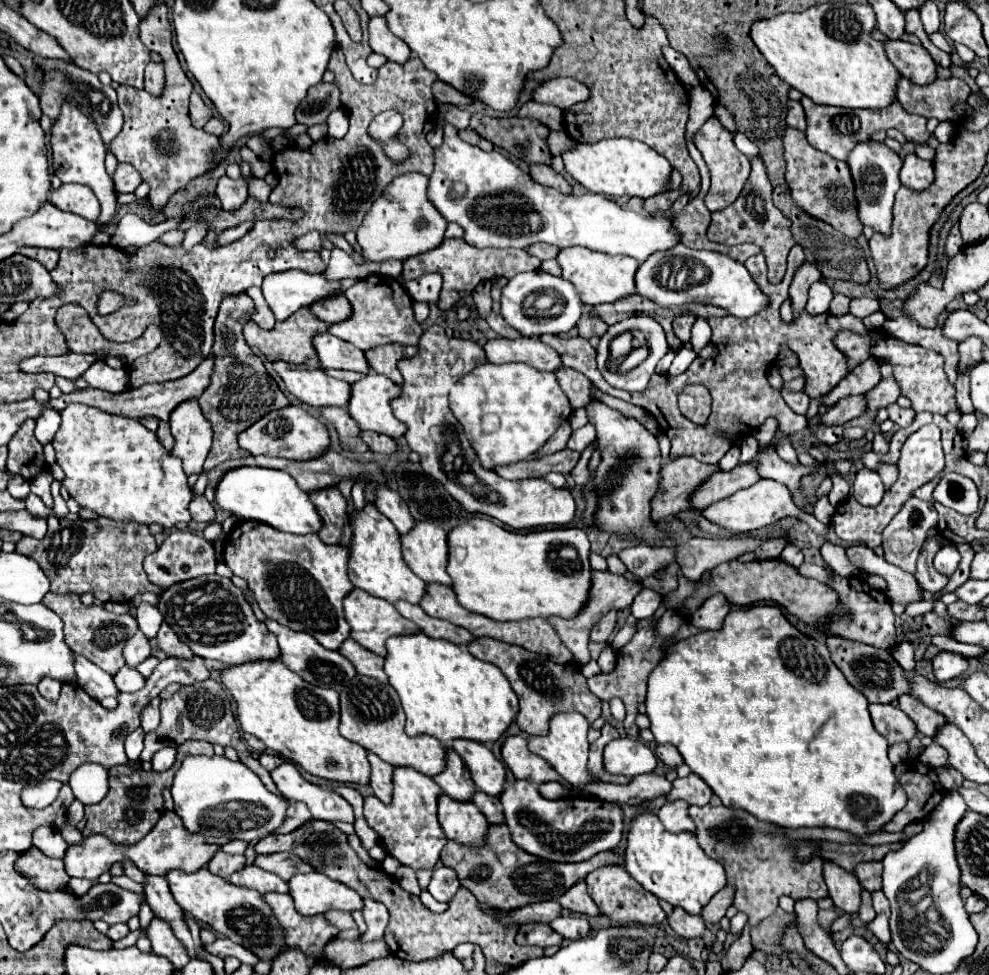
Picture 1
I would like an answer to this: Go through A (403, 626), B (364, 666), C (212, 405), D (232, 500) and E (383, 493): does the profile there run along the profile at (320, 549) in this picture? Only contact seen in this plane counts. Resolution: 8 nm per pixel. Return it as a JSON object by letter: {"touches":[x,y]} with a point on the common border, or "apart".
{"A":{"touches":[343,612]},"B":{"touches":[343,642]},"C":"apart","D":{"touches":[278,528]},"E":"apart"}

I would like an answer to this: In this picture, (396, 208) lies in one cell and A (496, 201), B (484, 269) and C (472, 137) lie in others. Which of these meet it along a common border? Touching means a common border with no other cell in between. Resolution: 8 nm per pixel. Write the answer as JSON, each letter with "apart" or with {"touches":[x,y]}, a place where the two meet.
{"A":{"touches":[432,202]},"B":{"touches":[424,251]},"C":"apart"}

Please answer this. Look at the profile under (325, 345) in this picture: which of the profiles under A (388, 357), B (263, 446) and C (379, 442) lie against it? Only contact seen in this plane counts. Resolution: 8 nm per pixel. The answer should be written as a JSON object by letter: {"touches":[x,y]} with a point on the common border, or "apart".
{"A":{"touches":[366,359]},"B":"apart","C":"apart"}

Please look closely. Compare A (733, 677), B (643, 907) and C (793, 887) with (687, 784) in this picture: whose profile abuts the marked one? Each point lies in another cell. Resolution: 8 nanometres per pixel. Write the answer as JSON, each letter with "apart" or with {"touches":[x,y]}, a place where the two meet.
{"A":{"touches":[704,781]},"B":"apart","C":{"touches":[704,804]}}

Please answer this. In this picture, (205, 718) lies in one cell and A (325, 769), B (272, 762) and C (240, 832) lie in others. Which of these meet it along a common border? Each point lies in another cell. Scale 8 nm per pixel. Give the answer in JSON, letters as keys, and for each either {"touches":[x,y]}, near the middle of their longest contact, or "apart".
{"A":{"touches":[226,689]},"B":{"touches":[260,764]},"C":{"touches":[258,777]}}

